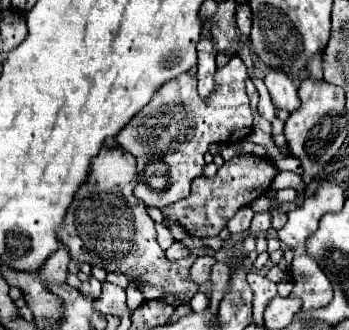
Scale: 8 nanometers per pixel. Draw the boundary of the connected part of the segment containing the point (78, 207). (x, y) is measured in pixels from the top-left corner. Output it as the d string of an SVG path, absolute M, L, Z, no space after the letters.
M102 148L100 154L90 160L90 176L84 180L82 188L78 188L66 212L66 220L62 222L62 228L58 228L58 238L68 246L72 260L160 286L168 292L164 300L178 306L198 292L198 284L188 280L188 270L196 256L190 254L176 262L170 262L164 256L164 250L156 242L154 220L146 214L142 200L134 196L136 184L136 160L122 148Z

